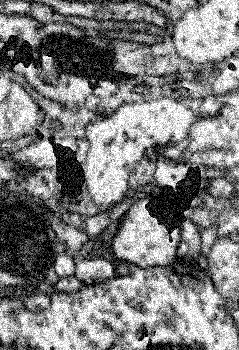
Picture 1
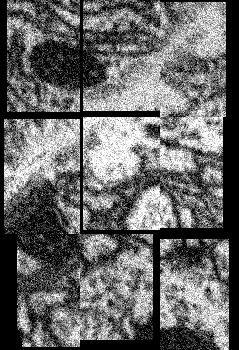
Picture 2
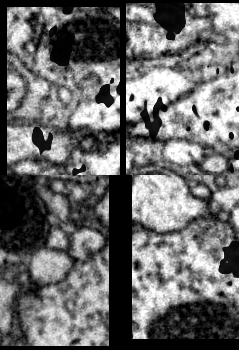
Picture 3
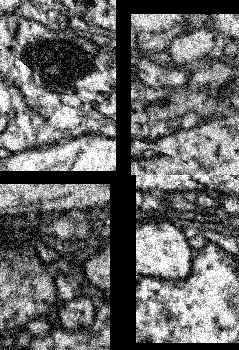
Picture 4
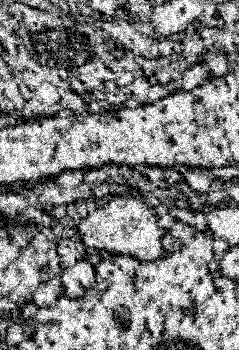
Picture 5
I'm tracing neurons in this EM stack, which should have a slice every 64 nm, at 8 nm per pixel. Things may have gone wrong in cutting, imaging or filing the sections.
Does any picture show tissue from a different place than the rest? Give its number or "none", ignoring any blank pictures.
none

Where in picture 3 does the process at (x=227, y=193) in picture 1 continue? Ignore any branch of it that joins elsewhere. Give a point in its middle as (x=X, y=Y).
(x=213, y=164)

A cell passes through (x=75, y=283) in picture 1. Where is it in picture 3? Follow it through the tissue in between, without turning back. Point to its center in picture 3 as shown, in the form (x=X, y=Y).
(x=47, y=267)

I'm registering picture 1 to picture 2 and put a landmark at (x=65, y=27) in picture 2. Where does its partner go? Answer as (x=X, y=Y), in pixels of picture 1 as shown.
(x=61, y=14)

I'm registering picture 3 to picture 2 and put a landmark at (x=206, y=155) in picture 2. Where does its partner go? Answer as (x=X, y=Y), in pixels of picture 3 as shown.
(x=215, y=147)

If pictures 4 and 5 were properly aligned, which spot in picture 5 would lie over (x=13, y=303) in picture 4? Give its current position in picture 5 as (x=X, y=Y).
(x=17, y=275)

